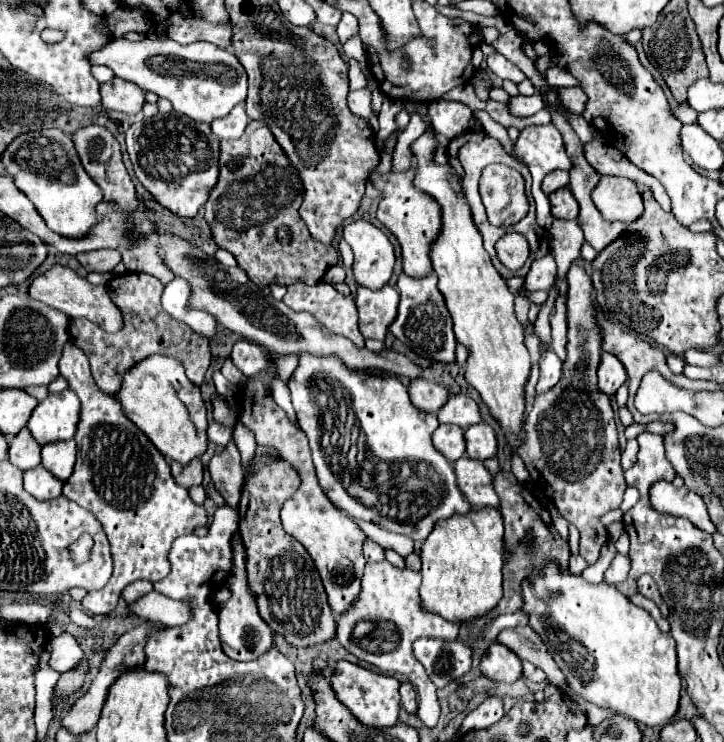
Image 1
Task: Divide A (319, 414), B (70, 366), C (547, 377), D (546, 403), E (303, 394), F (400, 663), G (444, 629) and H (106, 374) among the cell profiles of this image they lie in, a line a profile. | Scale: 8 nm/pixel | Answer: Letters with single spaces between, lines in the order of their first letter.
A E
B
C
D
F G
H

